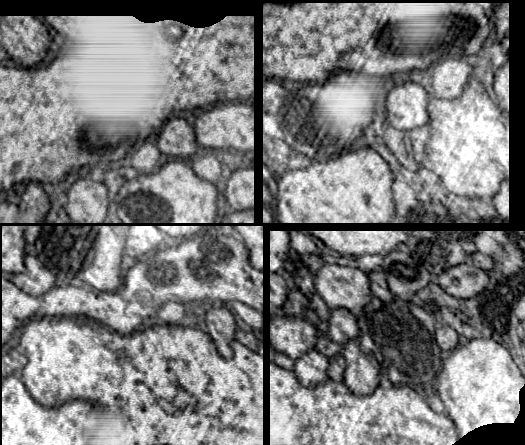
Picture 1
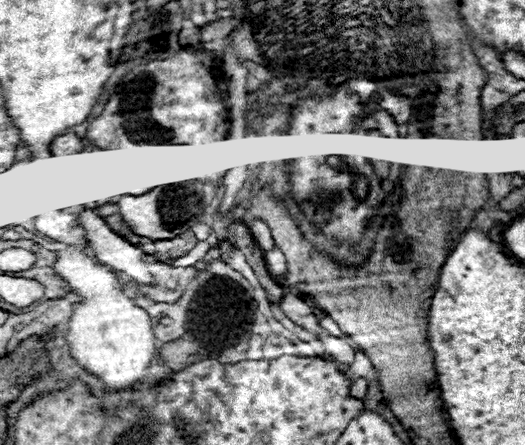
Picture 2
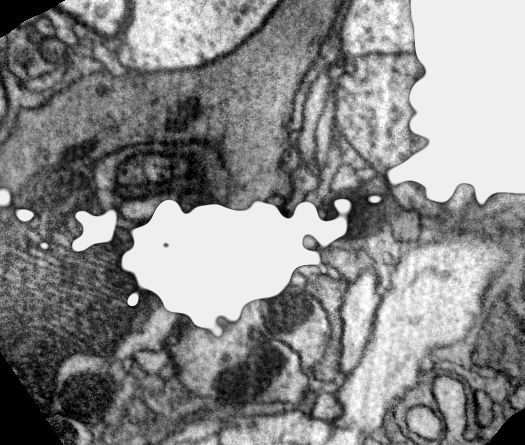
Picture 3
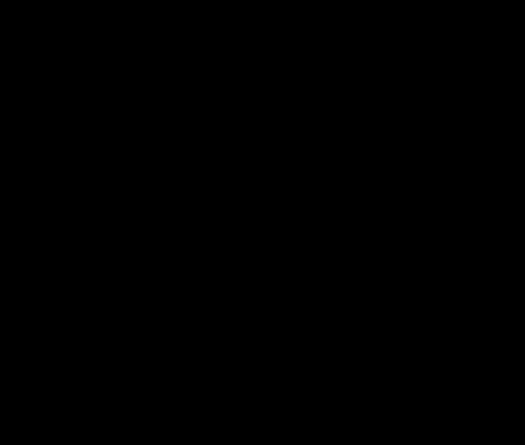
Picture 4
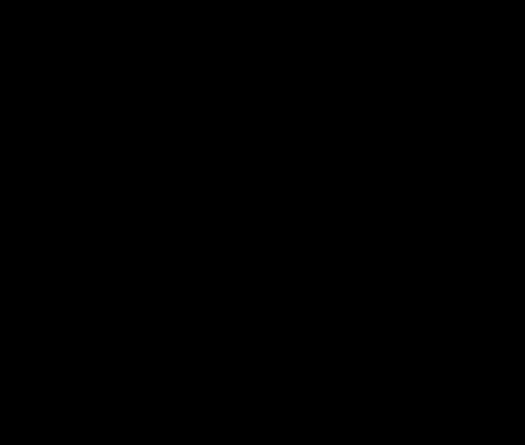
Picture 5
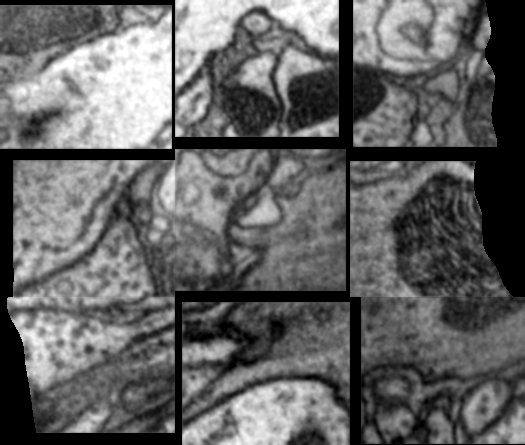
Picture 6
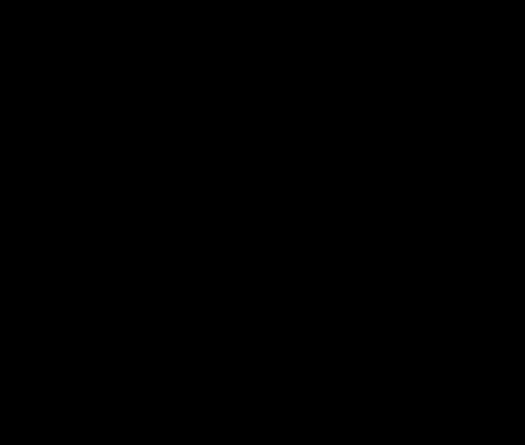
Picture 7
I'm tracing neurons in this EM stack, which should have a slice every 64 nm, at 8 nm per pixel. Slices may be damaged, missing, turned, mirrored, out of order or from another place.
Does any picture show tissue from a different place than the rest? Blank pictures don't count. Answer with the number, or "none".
1

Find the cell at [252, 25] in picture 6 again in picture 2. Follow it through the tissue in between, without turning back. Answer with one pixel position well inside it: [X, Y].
[69, 144]

